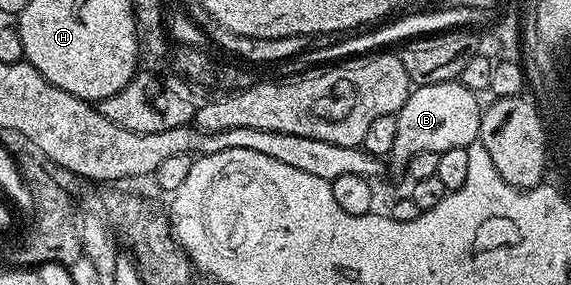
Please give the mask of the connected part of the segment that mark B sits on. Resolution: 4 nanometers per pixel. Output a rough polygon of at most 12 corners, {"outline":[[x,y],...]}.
{"outline":[[459,79],[413,87],[391,163],[477,143],[481,97]]}

